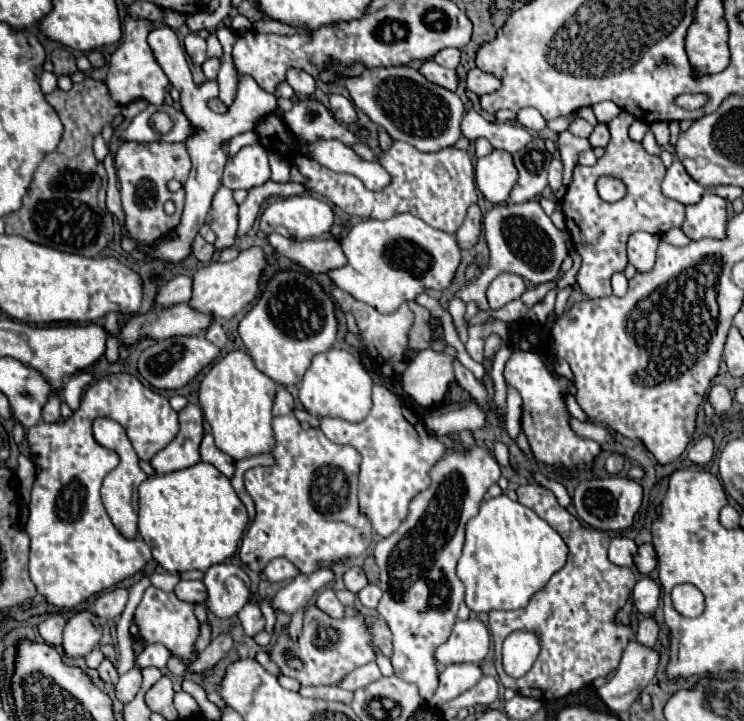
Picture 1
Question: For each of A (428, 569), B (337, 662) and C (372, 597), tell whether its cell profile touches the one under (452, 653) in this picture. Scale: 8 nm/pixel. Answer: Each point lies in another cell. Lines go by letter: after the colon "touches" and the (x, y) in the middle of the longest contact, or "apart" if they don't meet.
A: touches (443, 643)
B: apart
C: apart

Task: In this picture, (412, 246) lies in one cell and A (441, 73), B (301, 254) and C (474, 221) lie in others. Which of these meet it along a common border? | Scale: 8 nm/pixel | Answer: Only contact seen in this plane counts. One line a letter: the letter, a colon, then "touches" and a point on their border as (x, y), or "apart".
A: apart
B: touches (344, 255)
C: touches (457, 242)

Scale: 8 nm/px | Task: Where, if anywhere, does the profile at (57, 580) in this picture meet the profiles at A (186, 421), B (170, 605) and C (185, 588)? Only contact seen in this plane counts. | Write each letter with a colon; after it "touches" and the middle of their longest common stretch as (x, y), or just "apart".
A: touches (171, 441)
B: apart
C: apart

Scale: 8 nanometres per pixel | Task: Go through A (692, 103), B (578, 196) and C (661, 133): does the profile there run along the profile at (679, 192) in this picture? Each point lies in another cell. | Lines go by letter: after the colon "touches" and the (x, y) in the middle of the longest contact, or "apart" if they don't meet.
A: apart
B: touches (664, 194)
C: apart

